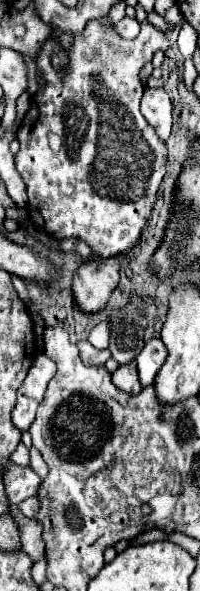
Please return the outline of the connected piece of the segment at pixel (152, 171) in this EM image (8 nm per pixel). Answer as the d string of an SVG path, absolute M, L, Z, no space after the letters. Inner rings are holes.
M108 16L88 22L82 34L72 34L70 48L60 44L62 34L62 30L52 28L52 36L38 50L36 64L40 76L44 78L44 86L34 94L24 122L16 132L20 142L16 170L26 184L26 210L34 226L54 238L78 236L94 252L98 252L96 256L112 258L134 246L140 238L156 202L158 186L166 174L166 144L158 138L158 134L154 134L154 130L150 130L150 124L140 112L144 86L138 80L138 72L144 64L152 62L156 50L166 50L170 42L164 32L148 20L140 24L140 34L134 40L124 40ZM60 52L66 54L68 62L54 68L50 58Z

